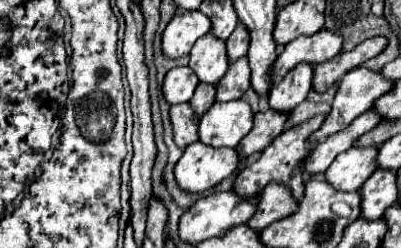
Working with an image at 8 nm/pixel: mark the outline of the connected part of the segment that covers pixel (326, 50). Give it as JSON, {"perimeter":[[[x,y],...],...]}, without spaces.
{"perimeter":[[[320,29],[318,33],[304,37],[300,35],[298,39],[290,41],[284,51],[278,55],[276,63],[274,63],[274,73],[272,77],[282,79],[292,67],[296,67],[298,63],[306,61],[312,65],[318,65],[322,61],[332,59],[334,55],[338,55],[342,51],[342,37],[330,29]]]}

